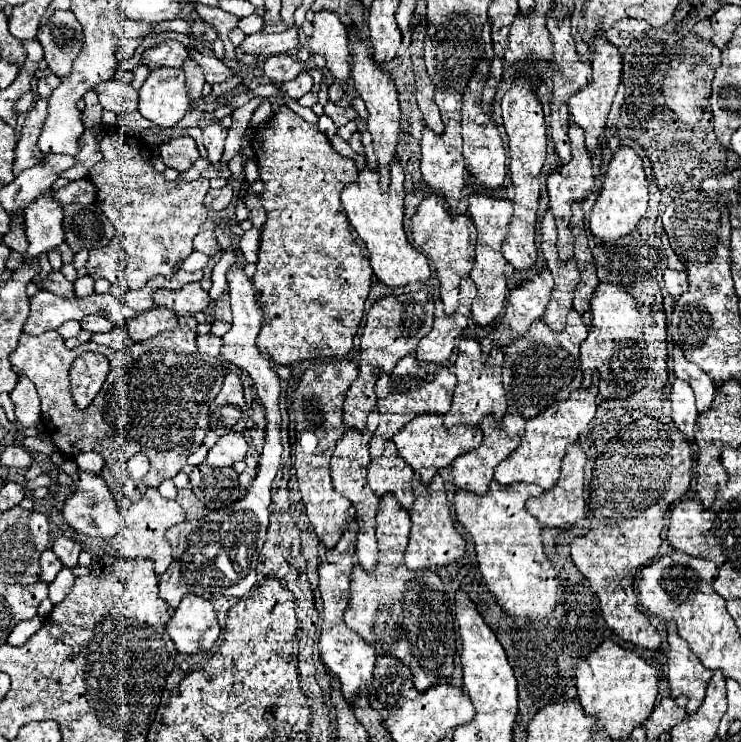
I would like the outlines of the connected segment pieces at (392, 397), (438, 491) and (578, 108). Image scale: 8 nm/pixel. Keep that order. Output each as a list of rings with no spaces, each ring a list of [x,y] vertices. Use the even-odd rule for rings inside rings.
[[[406,355],[404,359],[400,359],[392,373],[382,375],[376,381],[380,425],[372,433],[372,439],[370,439],[370,457],[378,459],[384,451],[386,441],[390,441],[414,417],[424,415],[424,413],[444,415],[450,409],[454,385],[456,385],[456,377],[446,367],[440,367],[434,363],[422,363],[414,355]]]
[[[418,475],[412,479],[412,489],[414,489],[414,509],[412,509],[412,529],[410,529],[410,543],[406,549],[406,567],[410,571],[424,571],[424,569],[436,569],[442,565],[450,565],[458,559],[464,557],[466,551],[466,541],[458,533],[450,507],[448,505],[438,505],[438,501],[448,501],[442,485],[442,477],[436,475],[428,487],[422,485]]]
[[[598,29],[596,37],[594,37],[594,55],[592,55],[592,71],[594,71],[594,79],[592,83],[582,89],[580,93],[572,95],[570,101],[568,101],[568,107],[570,107],[570,115],[572,115],[572,121],[584,129],[586,133],[586,149],[590,153],[596,151],[598,147],[598,139],[606,127],[606,119],[608,119],[608,113],[610,113],[610,107],[612,107],[612,101],[614,101],[614,95],[616,95],[616,89],[618,89],[618,83],[620,83],[620,69],[622,69],[622,57],[620,57],[620,51],[618,47],[614,47],[602,33],[602,29]]]

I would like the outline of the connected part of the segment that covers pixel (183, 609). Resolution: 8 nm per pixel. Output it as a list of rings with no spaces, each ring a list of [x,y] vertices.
[[[186,595],[168,621],[166,631],[178,653],[200,653],[212,649],[220,635],[220,625],[210,601]]]

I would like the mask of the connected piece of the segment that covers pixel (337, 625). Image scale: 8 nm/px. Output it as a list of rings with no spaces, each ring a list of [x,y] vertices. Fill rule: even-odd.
[[[348,529],[342,535],[342,539],[336,543],[336,547],[326,553],[326,561],[322,561],[318,567],[320,593],[324,601],[324,623],[322,623],[322,635],[320,635],[318,647],[320,647],[320,659],[324,667],[340,681],[342,693],[350,705],[364,689],[364,681],[372,679],[374,663],[376,663],[374,649],[366,645],[356,631],[344,625],[344,609],[350,601],[350,575],[354,565],[356,565],[356,531]]]

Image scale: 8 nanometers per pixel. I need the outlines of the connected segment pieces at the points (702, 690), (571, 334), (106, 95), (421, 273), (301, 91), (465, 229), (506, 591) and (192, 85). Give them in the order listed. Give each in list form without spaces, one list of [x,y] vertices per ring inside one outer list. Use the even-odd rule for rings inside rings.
[[[666,623],[668,627],[668,683],[672,697],[686,695],[688,715],[694,715],[694,711],[700,707],[706,695],[708,681],[712,677],[712,671],[706,669],[700,659],[688,649],[688,643],[682,641],[678,635],[674,623]]]
[[[568,313],[568,323],[564,331],[552,331],[544,321],[530,325],[530,331],[520,339],[512,341],[504,349],[504,391],[510,407],[518,407],[524,419],[546,411],[550,403],[558,403],[570,395],[570,391],[580,389],[582,369],[580,369],[580,343],[586,339],[588,329],[584,327],[578,313]]]
[[[108,79],[94,87],[100,99],[100,105],[114,113],[130,113],[138,109],[138,91],[132,85],[126,85],[118,79]]]
[[[398,161],[392,163],[390,175],[390,191],[382,193],[378,187],[378,171],[364,169],[358,175],[356,183],[348,185],[342,191],[342,203],[350,225],[356,229],[368,249],[368,259],[378,281],[388,287],[404,287],[408,283],[426,281],[430,277],[430,267],[426,255],[414,249],[404,233],[404,171]]]
[[[302,71],[296,79],[282,83],[282,89],[284,89],[292,99],[300,99],[302,95],[306,95],[306,93],[312,89],[312,77],[310,77],[306,71]]]
[[[438,197],[424,199],[412,219],[414,241],[422,251],[434,261],[436,273],[440,279],[440,301],[444,303],[446,315],[452,315],[458,307],[458,285],[470,275],[470,267],[474,267],[474,247],[476,247],[476,227],[468,215],[452,215]]]
[[[492,481],[484,497],[468,491],[456,491],[454,497],[458,523],[474,541],[484,585],[496,597],[498,605],[506,609],[546,613],[552,605],[562,607],[562,579],[544,555],[538,521],[524,507],[528,497],[538,497],[542,491],[538,485],[500,485]]]
[[[186,59],[186,63],[182,65],[184,73],[186,73],[186,89],[188,89],[188,97],[192,101],[198,101],[202,97],[202,87],[206,83],[204,79],[204,71],[202,67],[194,61],[194,59]]]

